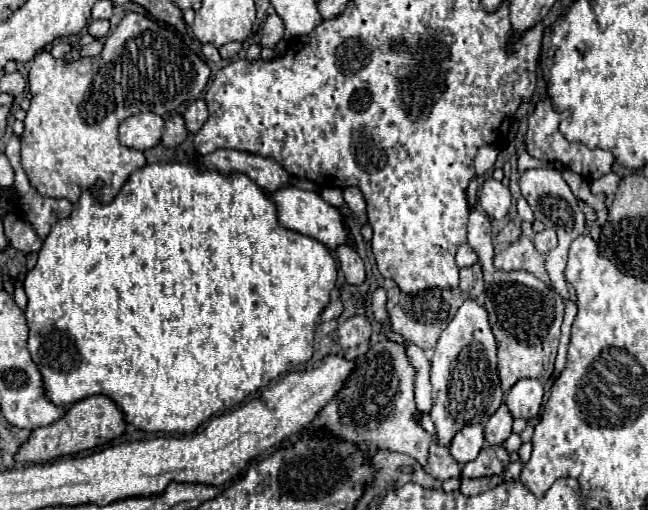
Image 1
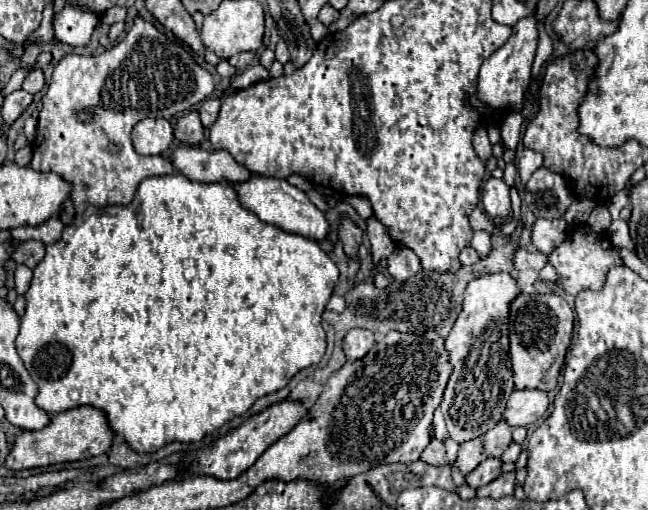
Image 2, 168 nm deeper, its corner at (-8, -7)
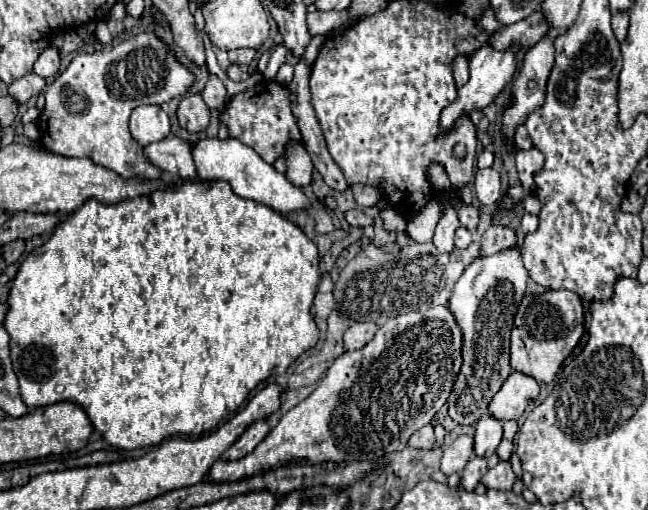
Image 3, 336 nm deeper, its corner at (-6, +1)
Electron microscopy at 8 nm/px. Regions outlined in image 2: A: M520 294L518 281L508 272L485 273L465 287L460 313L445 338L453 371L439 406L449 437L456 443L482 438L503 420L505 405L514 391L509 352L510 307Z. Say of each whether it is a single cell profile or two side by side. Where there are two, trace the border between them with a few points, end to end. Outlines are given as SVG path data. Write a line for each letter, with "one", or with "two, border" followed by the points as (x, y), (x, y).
A: one

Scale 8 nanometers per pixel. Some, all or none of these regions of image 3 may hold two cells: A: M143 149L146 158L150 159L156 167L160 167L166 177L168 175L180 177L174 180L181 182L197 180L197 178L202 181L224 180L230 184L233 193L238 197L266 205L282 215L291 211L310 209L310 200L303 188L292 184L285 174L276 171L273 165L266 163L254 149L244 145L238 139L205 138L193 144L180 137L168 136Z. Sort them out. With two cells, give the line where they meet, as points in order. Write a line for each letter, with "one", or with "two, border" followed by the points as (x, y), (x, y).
A: two, border (193, 144), (191, 154), (198, 177)

